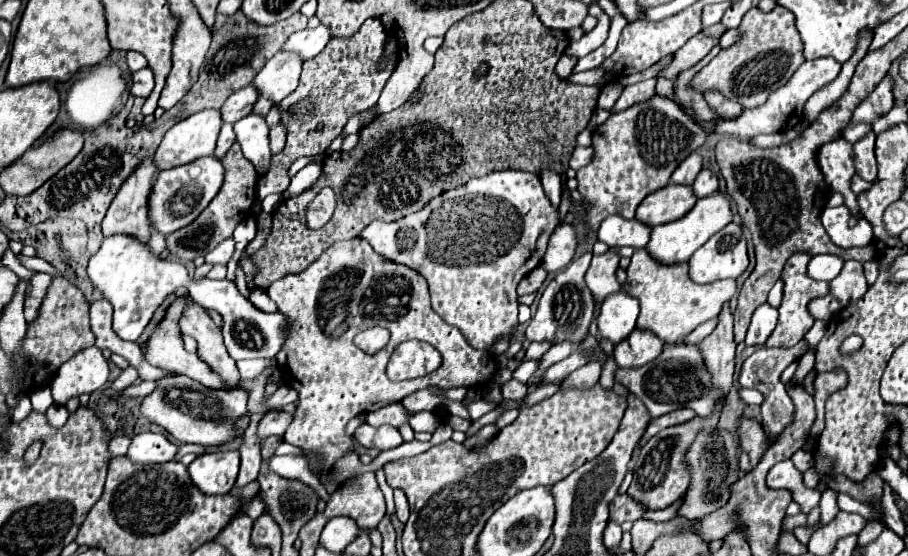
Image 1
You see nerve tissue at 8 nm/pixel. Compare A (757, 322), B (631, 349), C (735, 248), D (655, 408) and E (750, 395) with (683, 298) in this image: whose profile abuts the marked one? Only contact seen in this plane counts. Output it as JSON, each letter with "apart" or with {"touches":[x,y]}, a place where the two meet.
{"A":"apart","B":{"touches":[652,333]},"C":{"touches":[704,283]},"D":{"touches":[673,343]},"E":"apart"}

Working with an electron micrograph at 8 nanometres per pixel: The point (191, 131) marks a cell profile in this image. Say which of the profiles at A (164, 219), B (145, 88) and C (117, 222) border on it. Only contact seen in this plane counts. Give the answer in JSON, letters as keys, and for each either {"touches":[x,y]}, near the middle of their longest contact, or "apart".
{"A":{"touches":[184,163]},"B":"apart","C":{"touches":[154,163]}}

